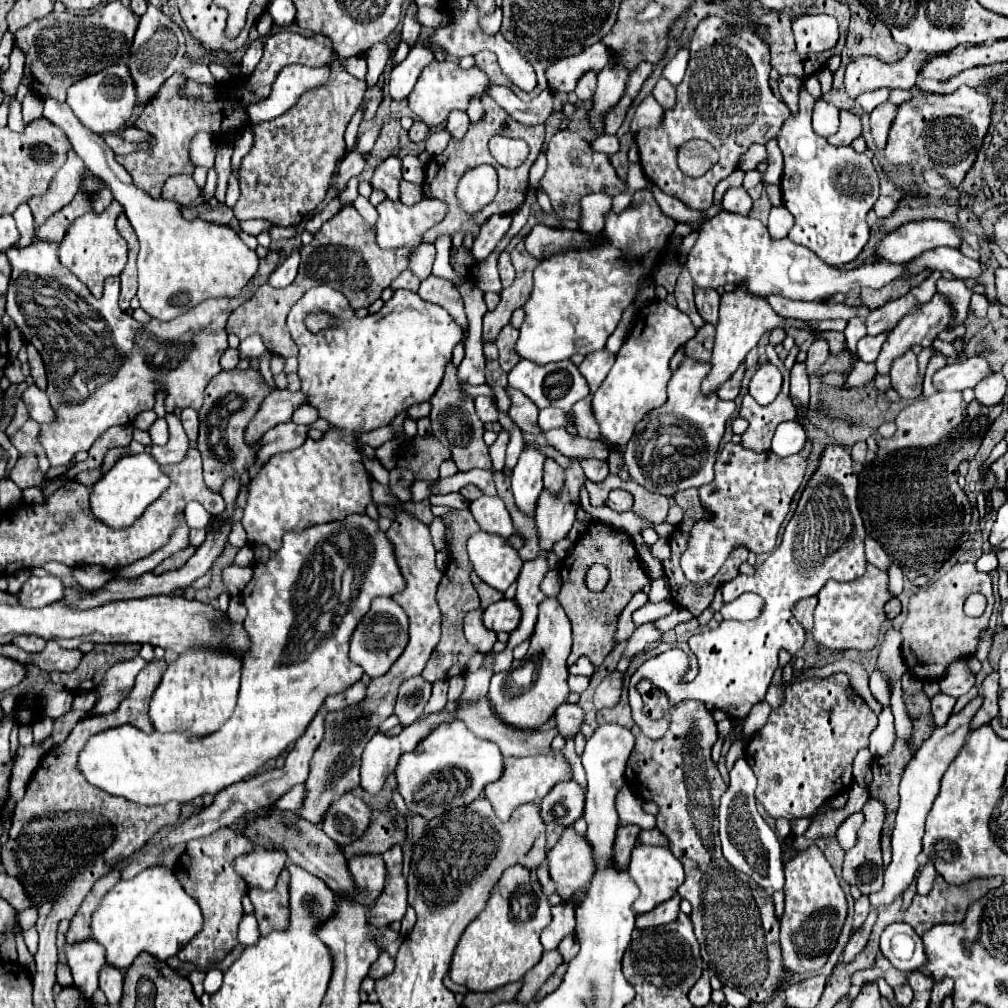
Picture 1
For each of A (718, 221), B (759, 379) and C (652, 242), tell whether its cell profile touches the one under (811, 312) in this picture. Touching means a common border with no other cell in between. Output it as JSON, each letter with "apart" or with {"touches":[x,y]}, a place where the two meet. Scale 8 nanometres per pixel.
{"A":{"touches":[793,299]},"B":"apart","C":"apart"}

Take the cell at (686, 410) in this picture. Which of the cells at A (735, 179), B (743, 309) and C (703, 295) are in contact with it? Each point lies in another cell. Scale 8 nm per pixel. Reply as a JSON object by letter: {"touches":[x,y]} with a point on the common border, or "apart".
{"A":"apart","B":{"touches":[704,379]},"C":"apart"}

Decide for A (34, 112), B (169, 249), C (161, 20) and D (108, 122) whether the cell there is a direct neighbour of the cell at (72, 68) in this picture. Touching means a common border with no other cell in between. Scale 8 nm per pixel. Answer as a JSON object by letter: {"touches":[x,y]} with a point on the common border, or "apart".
{"A":{"touches":[36,95]},"B":{"touches":[55,99]},"C":{"touches":[132,40]},"D":{"touches":[84,77]}}

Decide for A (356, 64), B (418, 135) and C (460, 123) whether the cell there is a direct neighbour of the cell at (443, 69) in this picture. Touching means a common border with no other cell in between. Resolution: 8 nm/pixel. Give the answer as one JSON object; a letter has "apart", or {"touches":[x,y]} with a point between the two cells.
{"A":"apart","B":{"touches":[425,123]},"C":{"touches":[453,110]}}

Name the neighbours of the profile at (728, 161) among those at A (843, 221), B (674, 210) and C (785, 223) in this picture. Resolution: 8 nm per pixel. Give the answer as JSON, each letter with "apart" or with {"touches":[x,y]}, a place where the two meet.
{"A":{"touches":[782,125]},"B":{"touches":[674,196]},"C":"apart"}

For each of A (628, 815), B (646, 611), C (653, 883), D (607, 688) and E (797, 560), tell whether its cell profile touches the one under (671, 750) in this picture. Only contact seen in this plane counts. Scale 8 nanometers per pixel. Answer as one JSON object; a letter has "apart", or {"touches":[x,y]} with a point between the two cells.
{"A":{"touches":[633,792]},"B":"apart","C":{"touches":[682,866]},"D":{"touches":[613,706]},"E":{"touches":[696,700]}}

